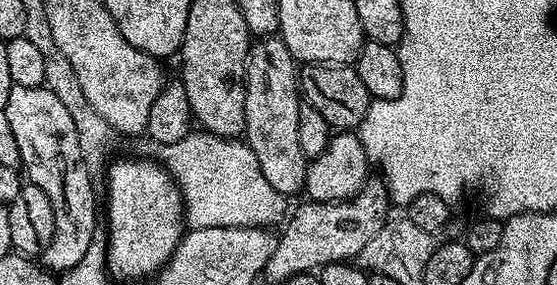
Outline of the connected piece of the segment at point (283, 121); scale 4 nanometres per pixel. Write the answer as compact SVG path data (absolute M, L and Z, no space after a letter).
M278 35L259 38L251 46L248 54L248 70L244 73L246 87L246 123L243 136L258 164L265 175L267 182L276 192L285 195L300 193L304 188L306 171L310 164L309 158L302 151L302 142L298 139L298 115L302 104L302 94L298 88L298 62L290 55L286 43Z

